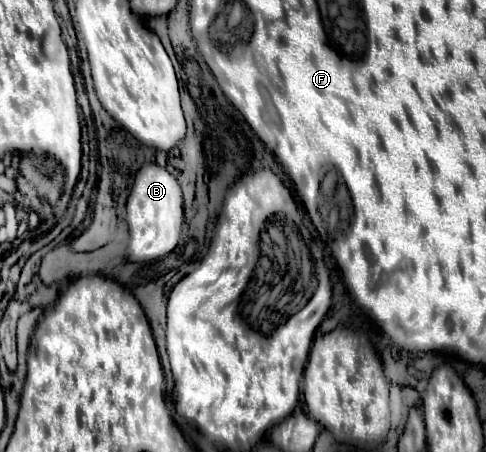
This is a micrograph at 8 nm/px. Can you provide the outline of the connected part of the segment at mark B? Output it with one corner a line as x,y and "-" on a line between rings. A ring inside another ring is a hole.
154,163
142,165
142,169
136,173
126,203
126,219
130,227
126,259
130,263
146,263
172,253
180,243
180,231
184,223
184,201
178,181
166,169

